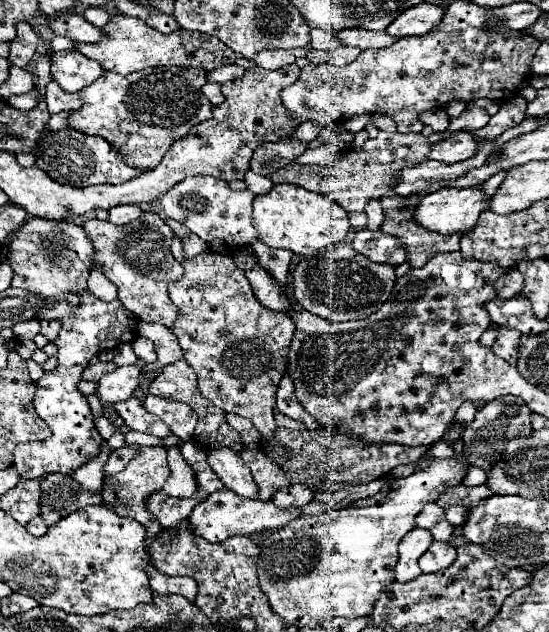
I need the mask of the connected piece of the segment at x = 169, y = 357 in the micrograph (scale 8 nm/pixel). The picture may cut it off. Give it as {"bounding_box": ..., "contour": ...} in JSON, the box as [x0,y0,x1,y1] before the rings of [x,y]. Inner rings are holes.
{"bounding_box":[137,320,183,366],"contour":[[[139,320],[137,332],[139,332],[139,336],[145,336],[145,338],[149,338],[149,340],[155,342],[157,356],[159,356],[159,364],[161,366],[173,364],[175,360],[183,358],[181,348],[177,346],[177,336],[169,328],[161,326],[161,324],[153,324],[153,322]]]}

